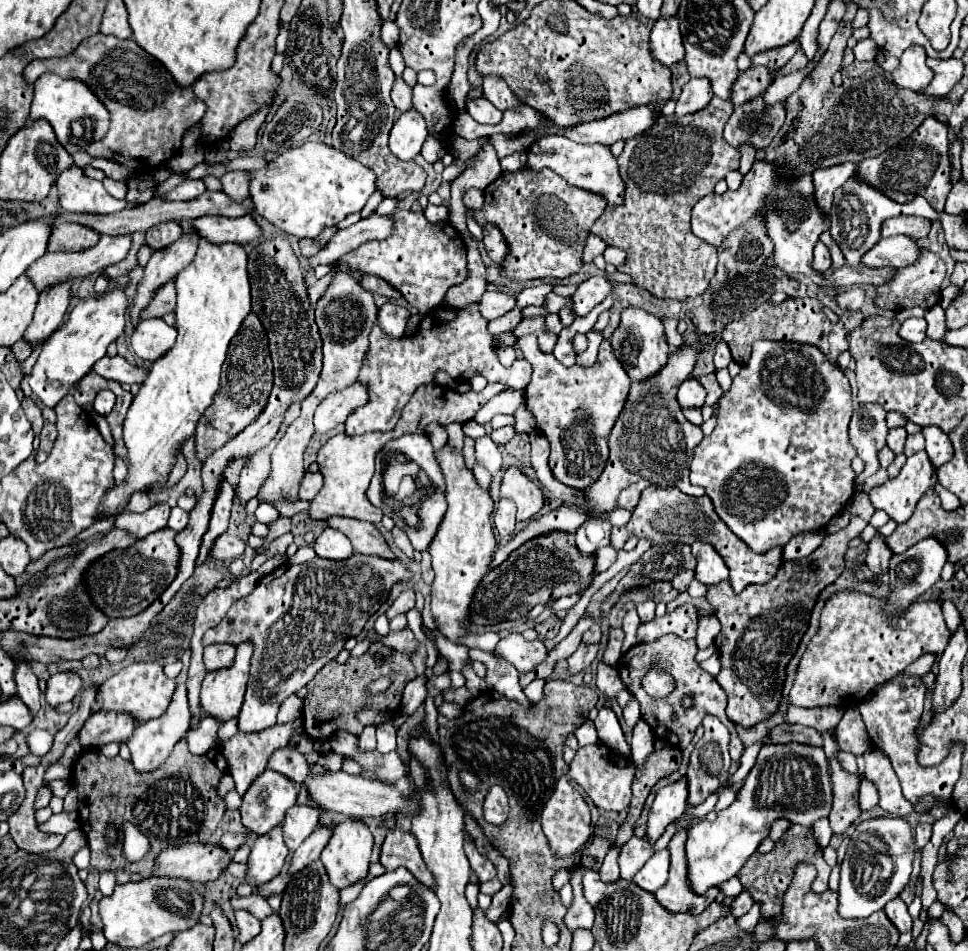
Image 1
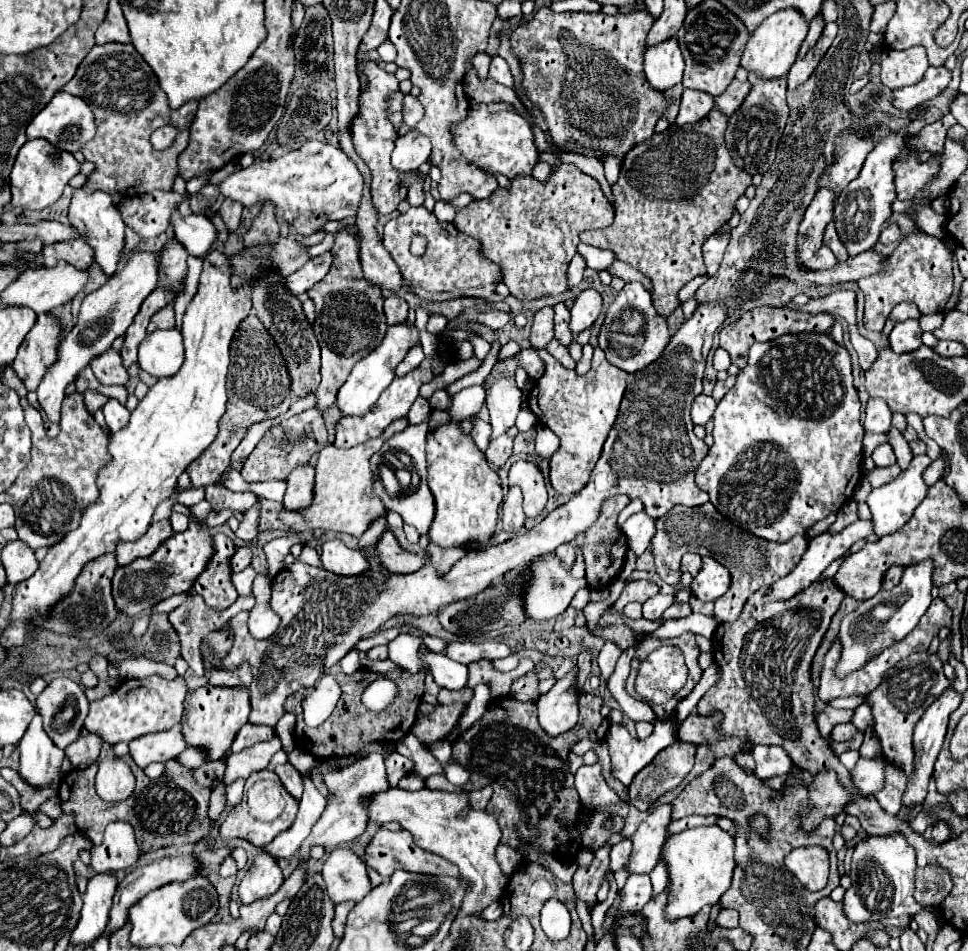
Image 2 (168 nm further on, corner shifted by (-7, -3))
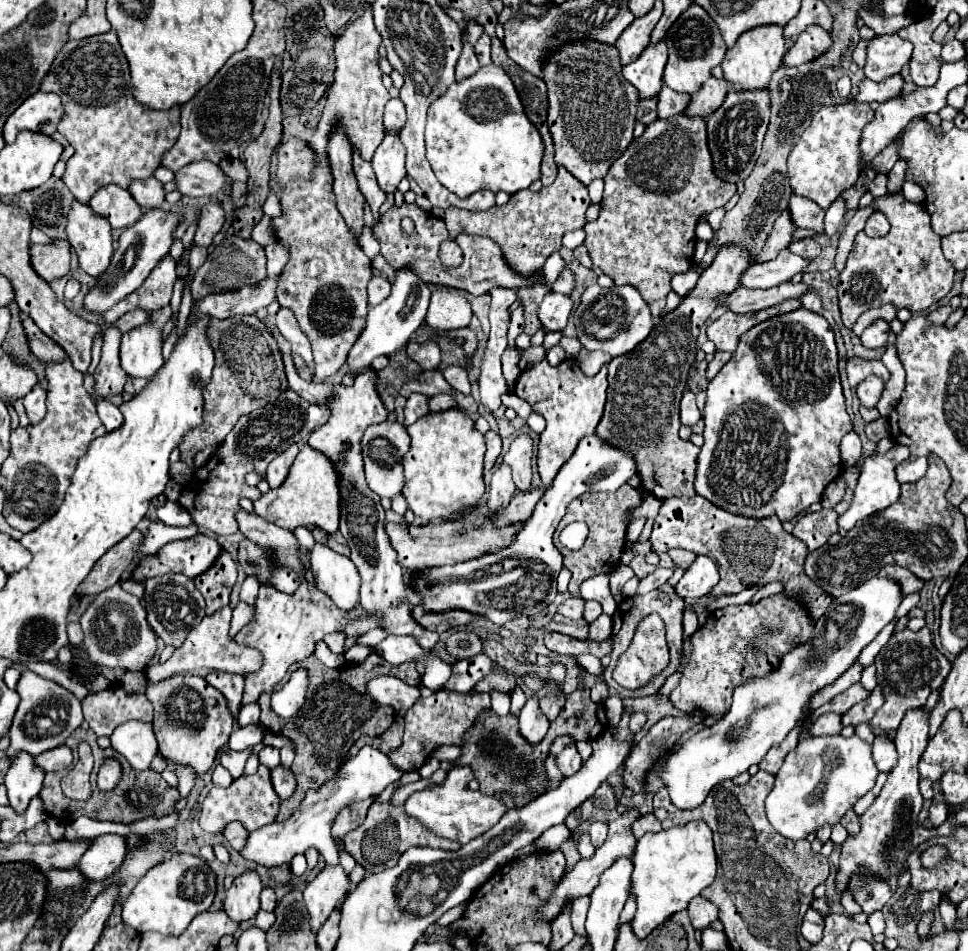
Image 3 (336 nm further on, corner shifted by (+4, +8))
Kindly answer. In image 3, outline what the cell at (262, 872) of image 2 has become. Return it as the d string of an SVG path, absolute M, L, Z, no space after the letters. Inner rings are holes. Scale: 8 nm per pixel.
M246 870L238 874L226 892L224 910L236 922L246 922L256 916L260 910L260 892L262 892L262 876L256 870Z

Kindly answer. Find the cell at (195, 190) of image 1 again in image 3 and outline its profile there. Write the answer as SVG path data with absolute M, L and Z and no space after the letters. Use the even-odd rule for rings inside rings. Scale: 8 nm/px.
M114 184L102 186L92 196L92 200L88 204L90 204L90 208L96 214L108 218L112 228L118 228L118 230L134 226L142 218L142 214L144 214L144 210L130 196L130 192L126 188L114 186Z

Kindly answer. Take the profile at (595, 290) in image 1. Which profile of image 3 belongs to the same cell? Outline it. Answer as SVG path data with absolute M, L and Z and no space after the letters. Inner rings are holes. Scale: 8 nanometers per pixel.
M548 292L538 308L538 318L546 330L564 330L574 308L574 300L566 294Z

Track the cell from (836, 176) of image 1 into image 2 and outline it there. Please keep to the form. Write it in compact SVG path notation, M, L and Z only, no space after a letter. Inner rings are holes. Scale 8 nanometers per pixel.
M817 191L799 225L799 243L795 249L797 263L805 263L805 259L811 259L815 251L823 245L825 223L829 223L831 219L833 219L833 195L829 195L829 191Z

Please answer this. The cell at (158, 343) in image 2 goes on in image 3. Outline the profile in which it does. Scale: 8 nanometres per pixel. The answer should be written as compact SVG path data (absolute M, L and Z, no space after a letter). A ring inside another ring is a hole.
M168 305L158 312L150 314L150 320L140 328L134 328L122 336L120 360L122 368L132 378L150 378L156 370L164 364L162 358L162 344L164 336L162 330L172 316L172 309Z

